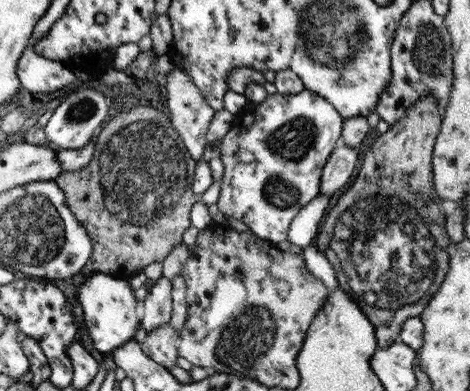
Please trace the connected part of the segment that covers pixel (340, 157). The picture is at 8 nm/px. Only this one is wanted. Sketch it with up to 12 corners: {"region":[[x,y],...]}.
{"region":[[338,143],[322,170],[319,195],[340,191],[360,165],[360,151]]}

